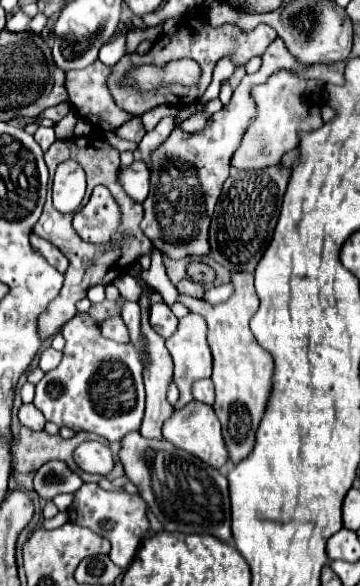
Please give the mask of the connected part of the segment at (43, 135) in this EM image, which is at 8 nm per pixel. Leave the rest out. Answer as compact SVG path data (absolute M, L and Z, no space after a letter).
M39 127L33 137L35 137L35 141L39 143L39 147L41 147L43 151L47 151L49 145L55 141L55 131L53 131L53 127Z

